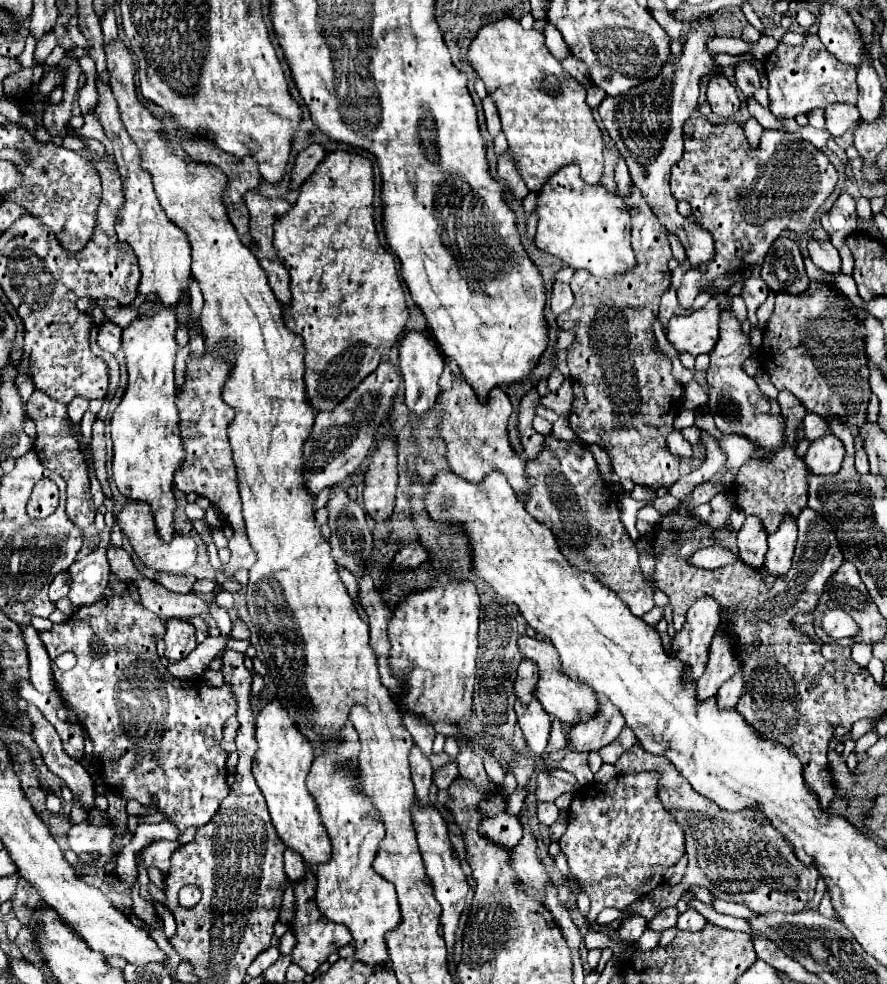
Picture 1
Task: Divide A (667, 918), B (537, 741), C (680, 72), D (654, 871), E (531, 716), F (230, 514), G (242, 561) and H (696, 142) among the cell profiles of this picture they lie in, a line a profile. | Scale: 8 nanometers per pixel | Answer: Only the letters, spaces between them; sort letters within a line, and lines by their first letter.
A
B E
C
D
F G
H

